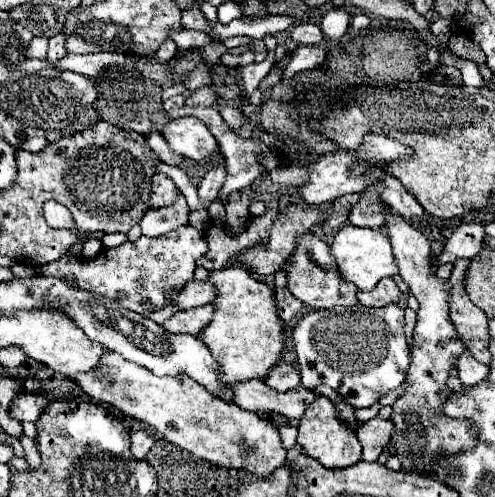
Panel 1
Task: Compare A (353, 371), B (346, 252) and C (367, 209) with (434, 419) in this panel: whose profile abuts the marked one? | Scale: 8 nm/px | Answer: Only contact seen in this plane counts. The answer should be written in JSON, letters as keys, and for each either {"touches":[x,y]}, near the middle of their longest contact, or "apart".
{"A":{"touches":[408,368]},"B":{"touches":[391,249]},"C":{"touches":[384,215]}}

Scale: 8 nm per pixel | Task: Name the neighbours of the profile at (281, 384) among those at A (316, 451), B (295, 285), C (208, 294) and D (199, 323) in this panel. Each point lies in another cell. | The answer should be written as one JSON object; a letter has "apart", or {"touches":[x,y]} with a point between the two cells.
{"A":"apart","B":"apart","C":"apart","D":"apart"}

